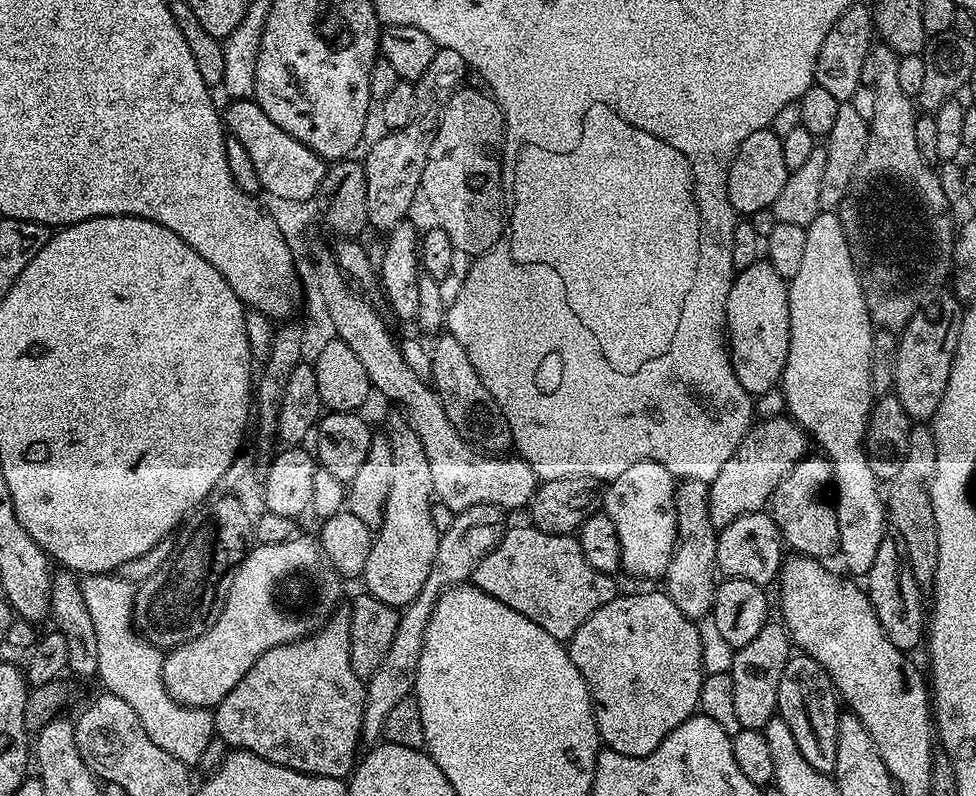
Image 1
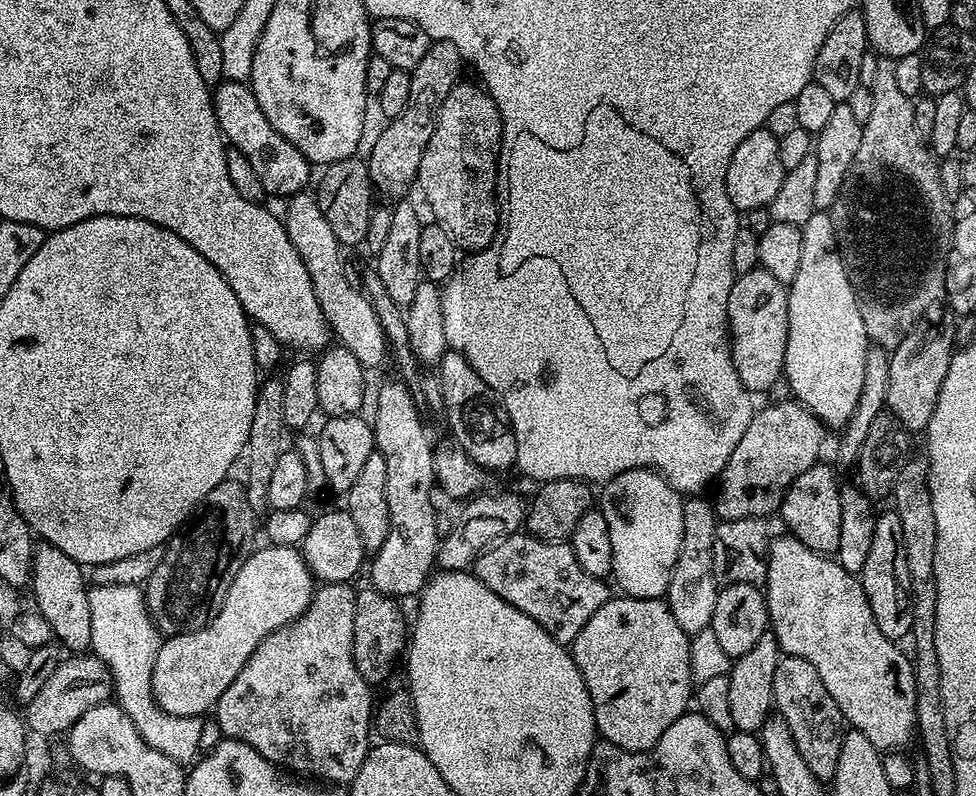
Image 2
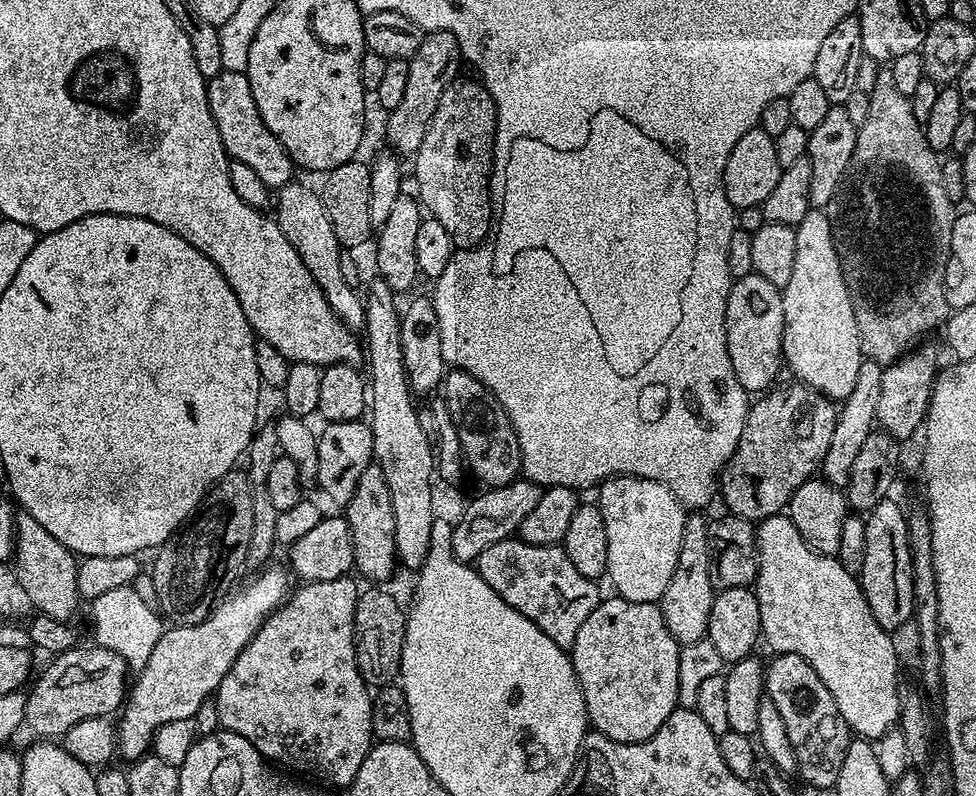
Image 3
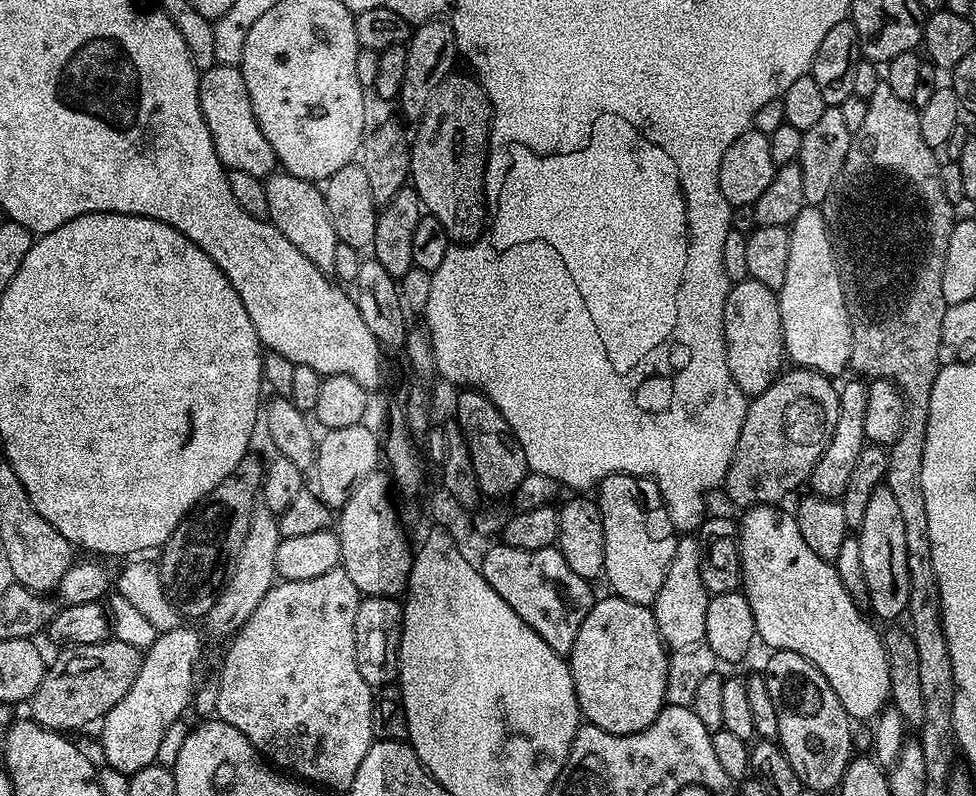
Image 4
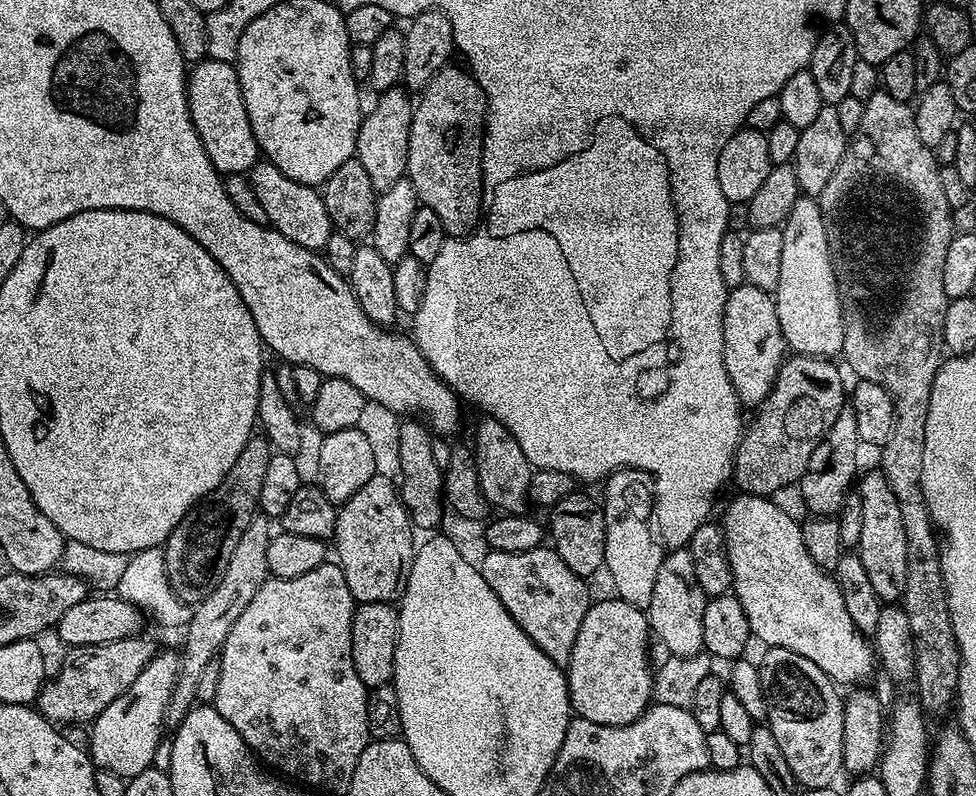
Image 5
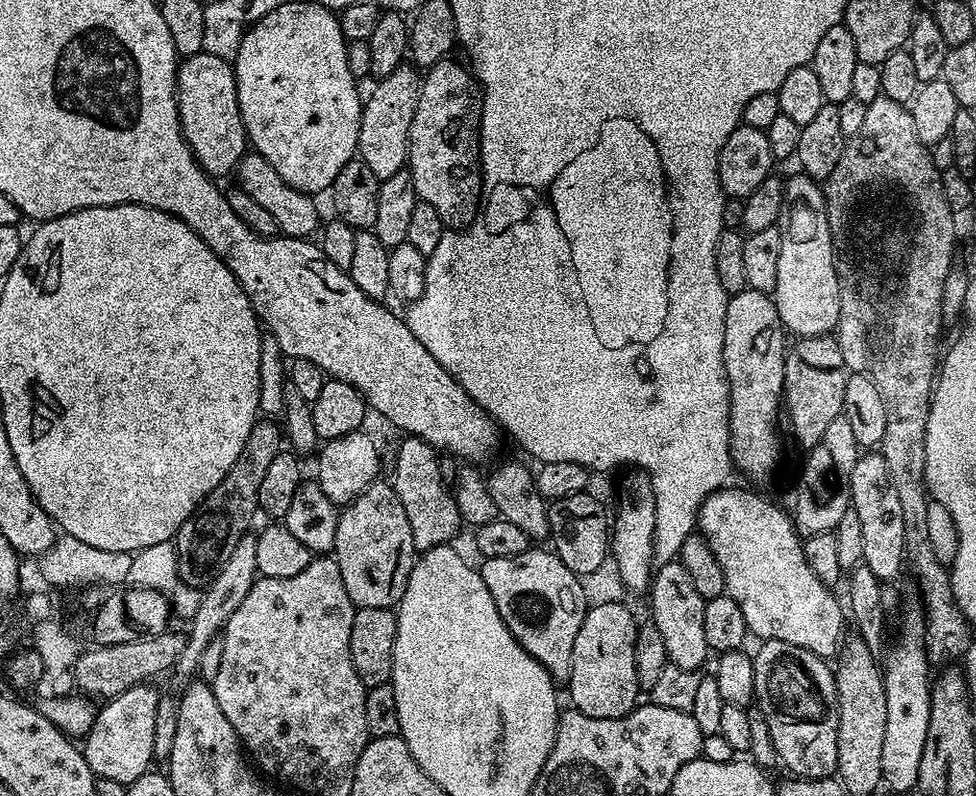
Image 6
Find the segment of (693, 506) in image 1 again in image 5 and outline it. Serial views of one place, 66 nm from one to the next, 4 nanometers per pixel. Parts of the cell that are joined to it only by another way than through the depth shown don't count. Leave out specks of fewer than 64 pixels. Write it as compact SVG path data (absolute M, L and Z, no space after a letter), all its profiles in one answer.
M687 546L673 548L663 557L658 568L657 578L654 581L654 590L646 609L648 627L651 635L656 636L664 643L664 652L673 656L693 656L702 651L702 614L706 614L708 600L704 595L702 586L698 586L698 578L694 578L694 558L690 558L690 550Z

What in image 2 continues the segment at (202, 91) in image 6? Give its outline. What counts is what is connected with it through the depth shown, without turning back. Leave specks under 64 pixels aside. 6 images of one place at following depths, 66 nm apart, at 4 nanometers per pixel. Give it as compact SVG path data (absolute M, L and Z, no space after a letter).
M224 80L215 85L212 92L212 105L225 141L231 147L242 150L242 154L246 154L254 174L258 174L264 191L269 197L291 198L309 187L307 185L308 171L310 171L308 159L294 145L286 142L286 138L282 138L282 134L278 134L274 126L270 126L266 114L262 114L262 106L258 106L258 98L254 98L251 87L245 81Z

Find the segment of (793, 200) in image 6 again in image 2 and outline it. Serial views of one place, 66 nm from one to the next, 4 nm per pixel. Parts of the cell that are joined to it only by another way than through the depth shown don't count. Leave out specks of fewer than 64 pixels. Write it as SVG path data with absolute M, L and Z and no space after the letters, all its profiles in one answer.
M818 210L801 228L802 263L798 266L798 278L788 288L788 341L783 374L790 382L793 397L809 408L829 429L843 429L854 414L858 398L862 394L862 380L866 378L866 354L870 341L862 314L858 310L856 291L844 269L840 250L836 247L834 222L827 211Z

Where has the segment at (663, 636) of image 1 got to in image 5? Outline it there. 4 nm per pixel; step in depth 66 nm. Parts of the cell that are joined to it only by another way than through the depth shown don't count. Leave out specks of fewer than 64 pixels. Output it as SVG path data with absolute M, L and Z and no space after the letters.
M619 598L600 600L589 607L582 626L578 626L578 638L574 638L574 650L566 665L568 697L573 713L586 722L598 722L598 726L626 726L637 720L650 707L652 700L653 665L648 665L648 640L650 629L645 609L631 605Z

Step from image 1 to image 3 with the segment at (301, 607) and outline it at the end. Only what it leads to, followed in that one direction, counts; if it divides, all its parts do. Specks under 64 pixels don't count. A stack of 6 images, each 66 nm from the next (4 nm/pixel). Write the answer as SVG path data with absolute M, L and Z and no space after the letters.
M268 566L257 571L253 575L257 576L241 592L233 591L231 594L225 595L213 608L208 619L197 624L169 627L162 634L162 638L158 638L158 646L154 646L154 651L150 654L146 666L139 669L137 676L140 677L137 680L135 677L130 691L127 693L126 703L119 713L119 716L121 715L120 725L114 728L115 747L120 747L121 754L128 759L128 762L135 762L149 755L152 737L162 726L173 724L179 720L193 719L202 702L211 697L222 682L222 678L226 678L230 666L234 666L238 654L250 642L250 638L264 625L269 614L284 603L290 592L290 587L288 588L289 573L272 567Z

